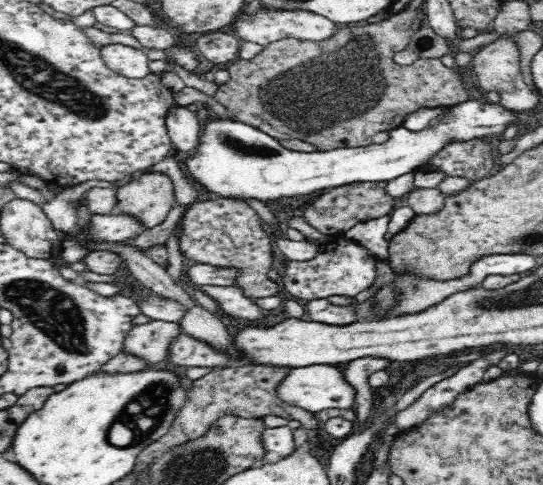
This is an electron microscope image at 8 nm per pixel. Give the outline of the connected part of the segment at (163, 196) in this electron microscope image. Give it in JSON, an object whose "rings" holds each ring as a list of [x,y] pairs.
{"rings":[[[161,172],[144,173],[137,180],[117,188],[115,195],[117,195],[117,206],[113,213],[133,215],[143,223],[145,229],[161,224],[167,218],[169,211],[176,205],[172,180]]]}

